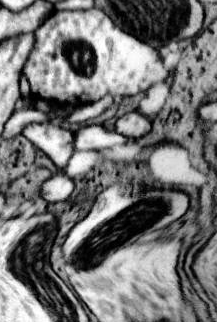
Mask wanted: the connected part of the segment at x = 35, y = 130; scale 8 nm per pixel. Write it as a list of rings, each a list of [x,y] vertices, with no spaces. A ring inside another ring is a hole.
[[[32,123],[28,125],[22,135],[26,135],[40,151],[44,151],[58,169],[66,169],[72,153],[74,153],[74,133],[60,127],[58,123],[52,125],[42,125],[42,123]]]

